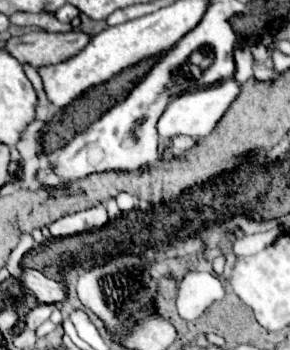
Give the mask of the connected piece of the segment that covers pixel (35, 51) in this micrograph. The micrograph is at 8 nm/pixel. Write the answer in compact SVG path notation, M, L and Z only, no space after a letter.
M36 30L18 38L10 38L6 42L6 50L22 64L30 64L32 68L52 66L70 60L76 56L86 44L90 36L84 32L46 32Z

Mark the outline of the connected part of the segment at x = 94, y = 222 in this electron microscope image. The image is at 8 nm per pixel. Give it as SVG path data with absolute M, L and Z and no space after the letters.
M98 204L74 214L66 214L60 220L50 224L50 232L54 238L58 236L72 236L84 230L92 230L92 228L100 228L108 222L108 214L106 214L106 206Z

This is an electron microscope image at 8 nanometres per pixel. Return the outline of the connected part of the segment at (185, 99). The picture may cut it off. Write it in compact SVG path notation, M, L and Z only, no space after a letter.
M228 78L222 82L216 82L212 86L200 88L200 90L192 90L186 94L180 94L176 98L172 98L164 110L164 114L158 120L158 134L164 138L176 136L176 134L188 134L192 138L204 138L208 136L214 126L218 124L218 120L222 118L222 114L230 108L230 104L236 100L240 92L240 84L236 78Z

